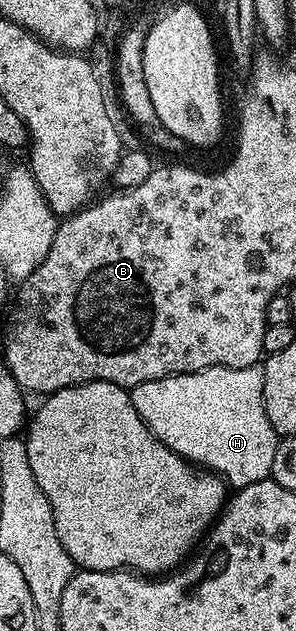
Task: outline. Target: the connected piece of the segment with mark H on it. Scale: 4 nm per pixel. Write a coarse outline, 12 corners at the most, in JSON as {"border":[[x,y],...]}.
{"border":[[264,369],[132,387],[171,452],[230,487],[269,477]]}

